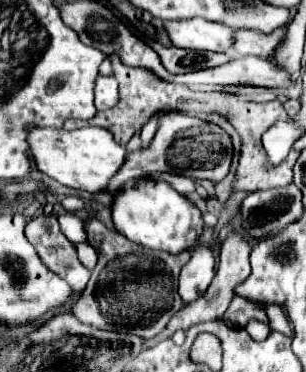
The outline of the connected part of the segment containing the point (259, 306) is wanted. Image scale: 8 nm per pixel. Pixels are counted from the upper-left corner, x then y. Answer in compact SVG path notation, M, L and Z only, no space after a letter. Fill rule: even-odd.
M238 295L233 298L223 318L231 325L241 328L244 328L247 321L251 319L265 323L268 322L268 317L262 303L253 303Z

